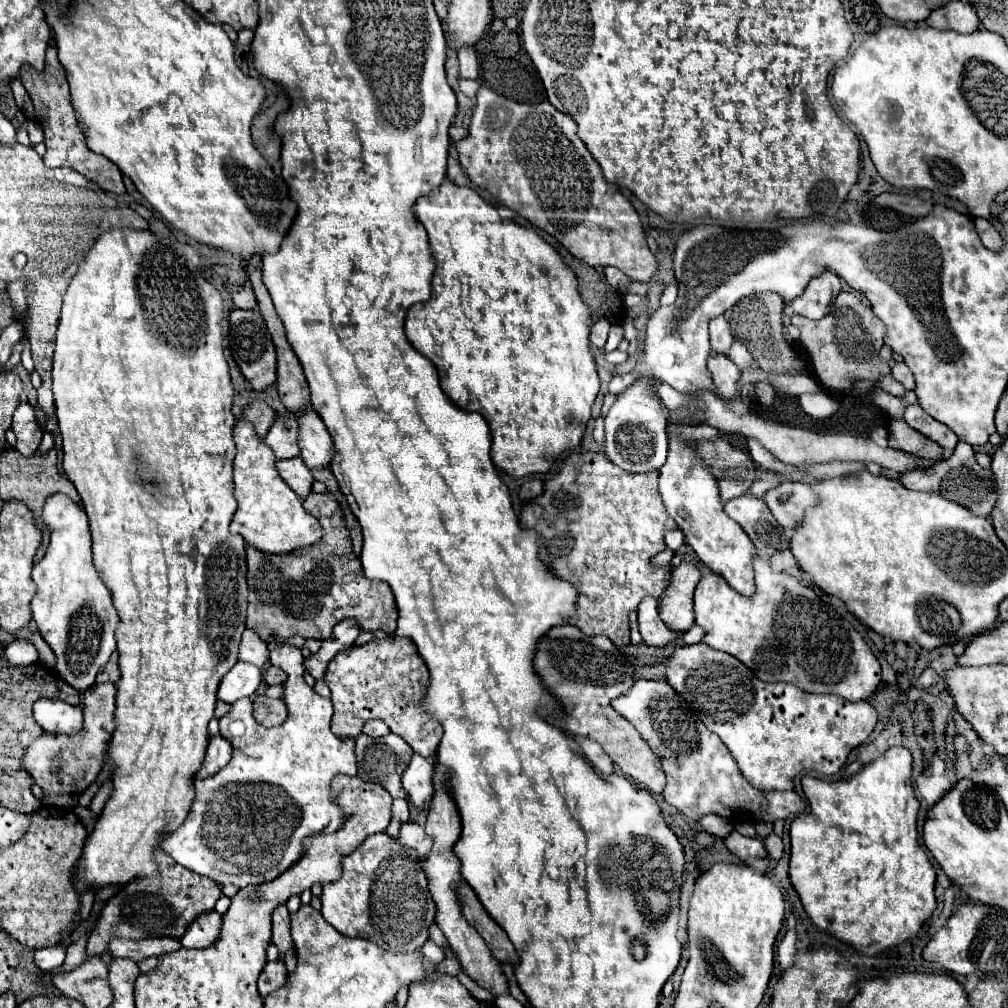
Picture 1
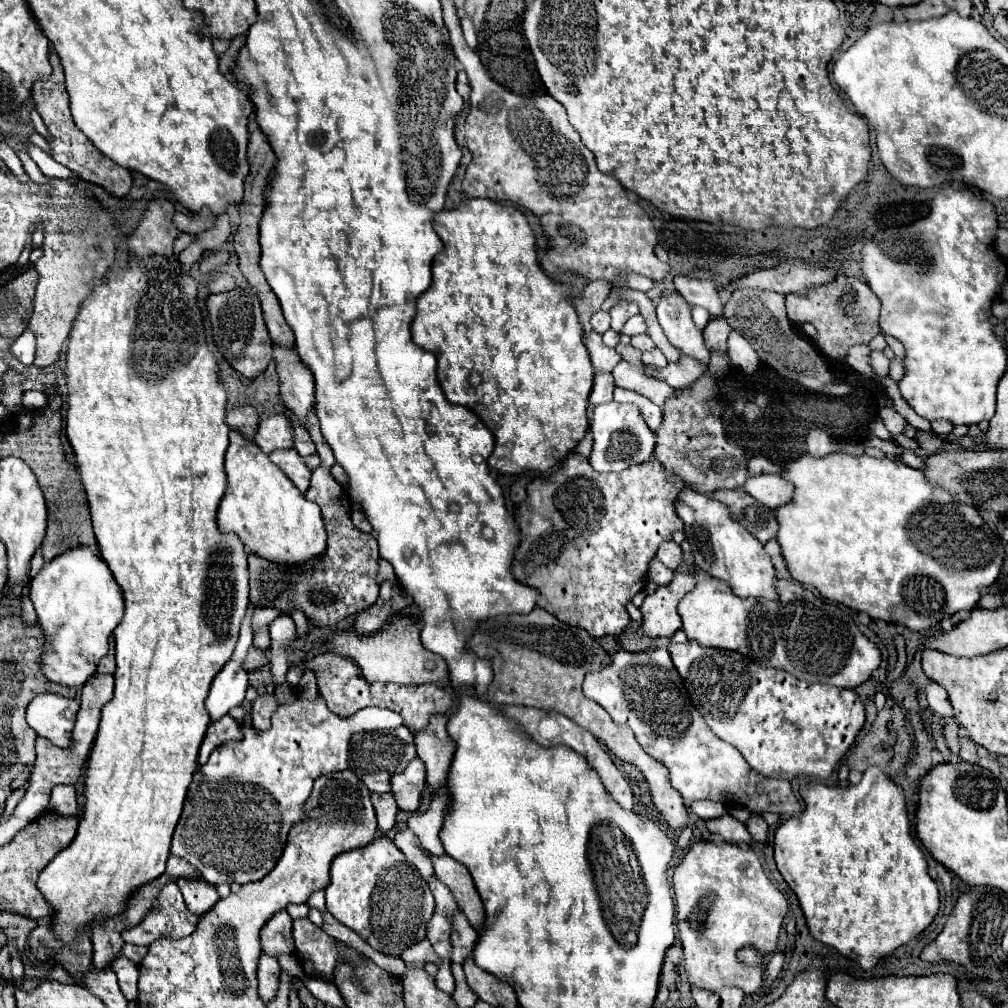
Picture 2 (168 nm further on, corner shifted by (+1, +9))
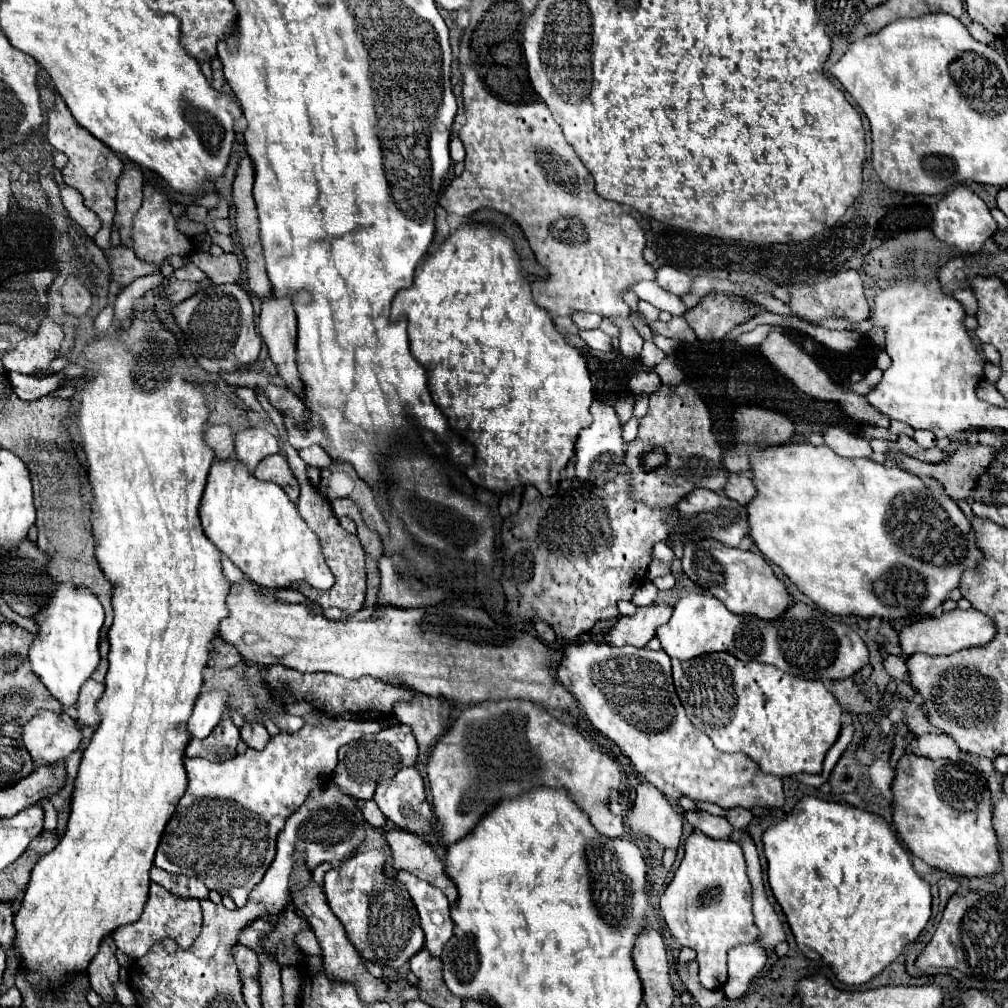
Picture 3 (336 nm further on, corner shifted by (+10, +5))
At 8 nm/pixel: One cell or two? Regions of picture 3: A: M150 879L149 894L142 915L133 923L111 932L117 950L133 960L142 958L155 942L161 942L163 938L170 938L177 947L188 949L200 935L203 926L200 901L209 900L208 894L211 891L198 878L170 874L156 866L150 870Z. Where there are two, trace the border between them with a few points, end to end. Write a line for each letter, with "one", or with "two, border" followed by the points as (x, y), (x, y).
A: two, border (151, 882), (154, 881), (162, 885), (179, 897), (195, 898), (199, 901)

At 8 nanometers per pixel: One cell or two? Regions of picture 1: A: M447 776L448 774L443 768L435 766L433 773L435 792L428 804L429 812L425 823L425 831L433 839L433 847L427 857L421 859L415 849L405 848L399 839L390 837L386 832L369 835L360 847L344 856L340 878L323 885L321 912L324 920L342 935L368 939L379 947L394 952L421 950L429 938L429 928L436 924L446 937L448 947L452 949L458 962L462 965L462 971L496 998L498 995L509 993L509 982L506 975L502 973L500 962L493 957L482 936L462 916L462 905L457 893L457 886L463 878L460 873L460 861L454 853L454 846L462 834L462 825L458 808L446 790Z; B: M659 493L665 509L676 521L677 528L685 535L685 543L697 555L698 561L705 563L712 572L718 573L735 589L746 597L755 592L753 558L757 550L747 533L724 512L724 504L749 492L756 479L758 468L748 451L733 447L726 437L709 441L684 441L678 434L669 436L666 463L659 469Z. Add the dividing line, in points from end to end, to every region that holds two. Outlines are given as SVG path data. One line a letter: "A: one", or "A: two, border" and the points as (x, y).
A: two, border (422, 859), (420, 864), (425, 873), (427, 886), (434, 903), (435, 923)
B: two, border (695, 442), (694, 448), (717, 480), (719, 496), (724, 502)

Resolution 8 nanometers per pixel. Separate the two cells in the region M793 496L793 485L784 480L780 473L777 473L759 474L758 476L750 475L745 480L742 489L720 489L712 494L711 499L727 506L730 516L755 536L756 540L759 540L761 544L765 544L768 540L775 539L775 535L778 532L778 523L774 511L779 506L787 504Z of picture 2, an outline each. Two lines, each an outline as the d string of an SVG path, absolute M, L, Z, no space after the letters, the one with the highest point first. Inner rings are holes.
M780 473L750 475L745 480L742 490L747 491L747 495L752 496L773 511L779 506L787 504L794 496L793 485L784 480Z
M720 489L712 494L711 499L727 506L730 516L738 524L743 525L743 528L755 536L761 544L775 539L778 523L773 509L747 495L747 491Z

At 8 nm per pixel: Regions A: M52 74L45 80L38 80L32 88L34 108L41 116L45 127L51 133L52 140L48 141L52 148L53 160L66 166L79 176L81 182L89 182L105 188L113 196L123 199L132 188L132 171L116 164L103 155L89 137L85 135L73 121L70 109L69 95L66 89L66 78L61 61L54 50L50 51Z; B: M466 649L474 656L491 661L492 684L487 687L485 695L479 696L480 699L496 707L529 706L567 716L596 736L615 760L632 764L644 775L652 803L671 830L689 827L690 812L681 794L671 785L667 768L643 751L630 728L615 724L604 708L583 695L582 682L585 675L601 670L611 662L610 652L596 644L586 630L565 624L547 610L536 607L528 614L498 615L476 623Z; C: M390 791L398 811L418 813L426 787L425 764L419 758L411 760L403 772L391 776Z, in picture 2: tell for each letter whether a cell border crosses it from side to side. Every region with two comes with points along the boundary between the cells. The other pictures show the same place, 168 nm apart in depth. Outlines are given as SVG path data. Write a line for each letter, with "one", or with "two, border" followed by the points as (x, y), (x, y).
A: one
B: one
C: one

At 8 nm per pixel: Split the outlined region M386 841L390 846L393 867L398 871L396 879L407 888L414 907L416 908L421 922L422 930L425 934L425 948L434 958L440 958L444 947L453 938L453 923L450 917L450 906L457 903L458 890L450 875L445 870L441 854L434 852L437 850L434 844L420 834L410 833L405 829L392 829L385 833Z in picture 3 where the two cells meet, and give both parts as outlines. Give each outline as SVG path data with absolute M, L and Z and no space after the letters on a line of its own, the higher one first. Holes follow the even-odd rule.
M392 829L385 833L386 841L390 846L393 867L396 871L406 870L414 875L426 880L435 888L440 889L448 898L451 905L457 903L458 890L450 875L445 870L441 854L434 852L437 850L434 844L420 834L410 833L405 829Z
M399 870L396 879L407 888L425 934L425 948L434 958L440 958L444 947L453 938L451 904L440 889L413 872Z

